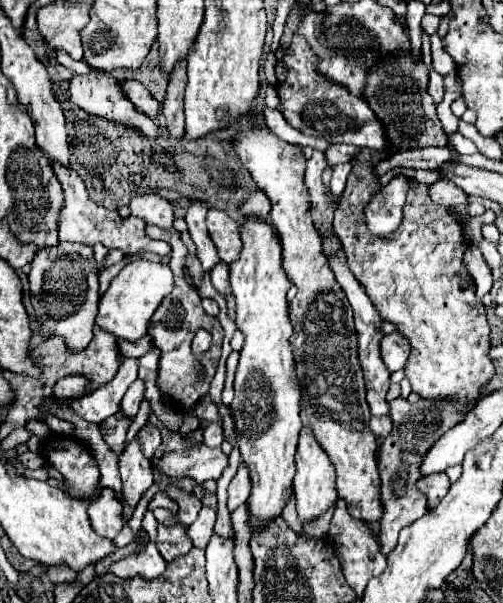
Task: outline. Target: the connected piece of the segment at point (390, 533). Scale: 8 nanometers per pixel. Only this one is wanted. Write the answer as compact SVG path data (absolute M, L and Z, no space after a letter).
M402 397L390 403L392 431L384 441L380 441L380 447L378 447L378 469L382 479L382 505L384 505L384 517L382 517L378 543L384 555L388 555L394 549L394 543L398 541L398 531L414 523L428 511L426 495L416 489L416 483L424 477L420 471L420 465L426 451L430 451L430 447L446 431L462 423L466 413L474 405L476 401L462 405L458 399L420 399L418 403L408 403Z

